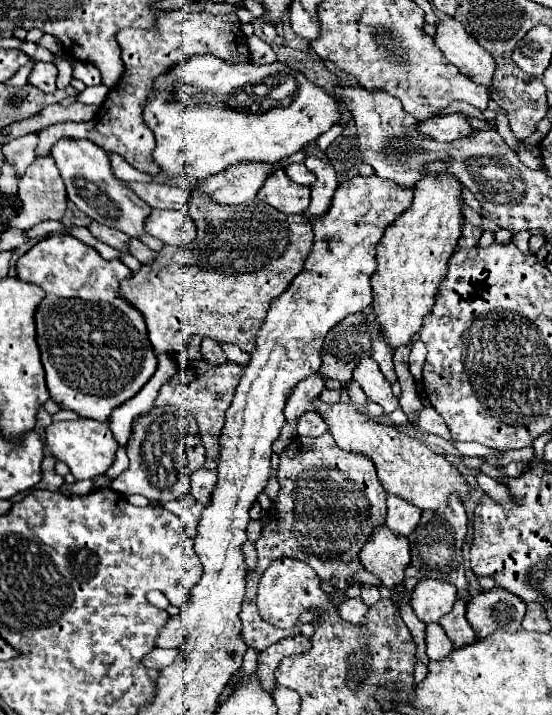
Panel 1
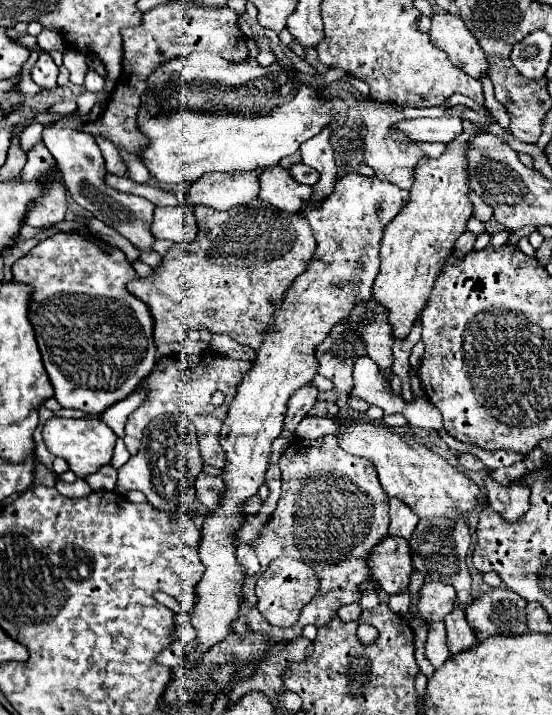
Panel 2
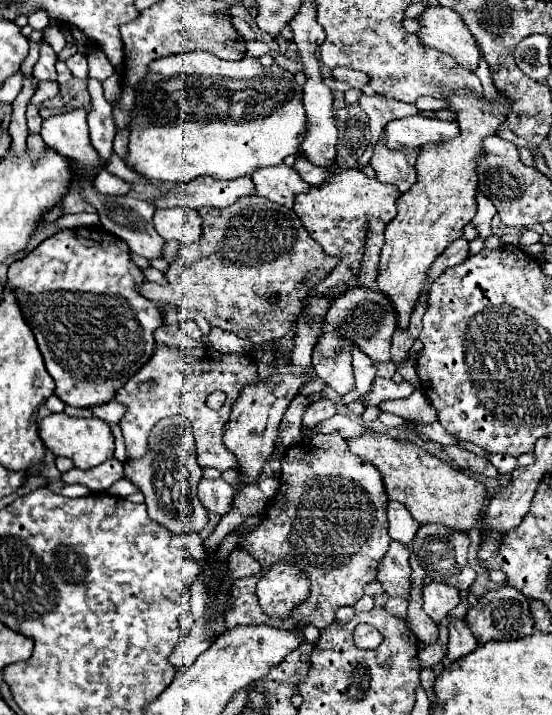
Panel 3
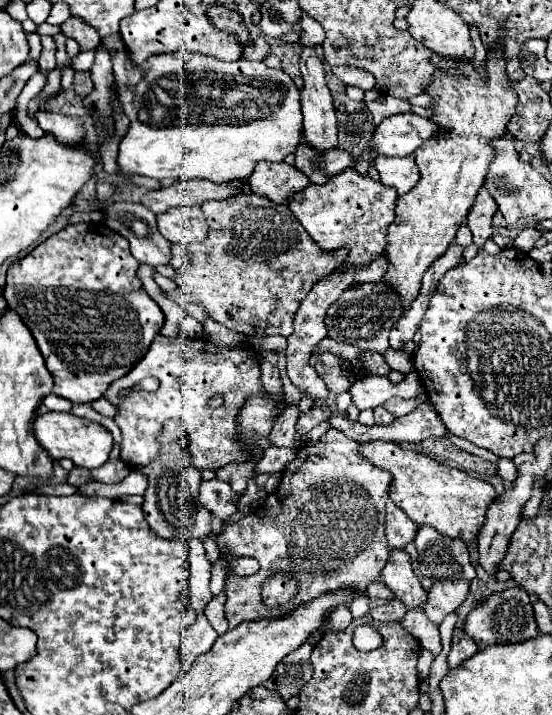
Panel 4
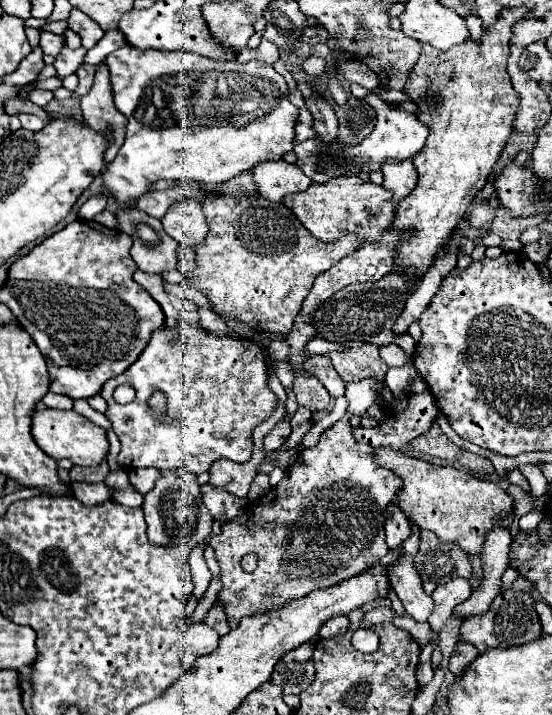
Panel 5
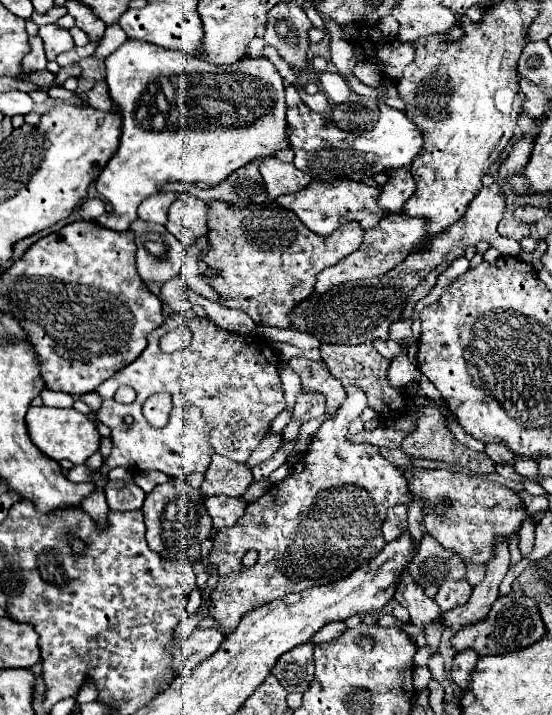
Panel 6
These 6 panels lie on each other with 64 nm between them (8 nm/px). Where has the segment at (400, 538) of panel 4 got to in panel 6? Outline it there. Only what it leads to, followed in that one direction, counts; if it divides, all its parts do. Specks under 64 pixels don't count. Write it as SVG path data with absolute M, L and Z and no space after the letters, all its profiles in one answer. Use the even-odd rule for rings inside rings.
M396 504L396 506L392 506L388 510L388 518L386 518L384 526L382 526L386 542L392 542L398 536L402 536L402 532L406 532L406 528L408 528L408 524L406 524L406 510L408 510L406 504Z

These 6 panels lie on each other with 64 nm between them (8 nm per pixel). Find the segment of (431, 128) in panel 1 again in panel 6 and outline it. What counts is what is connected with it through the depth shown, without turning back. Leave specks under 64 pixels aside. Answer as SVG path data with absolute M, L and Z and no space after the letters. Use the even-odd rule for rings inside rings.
M294 84L286 88L286 104L288 104L288 138L290 146L296 154L294 166L298 170L308 172L314 180L332 182L338 178L350 178L350 180L364 180L364 176L374 176L378 172L386 172L390 168L410 166L412 158L420 154L422 150L422 132L408 116L400 110L394 110L386 106L384 100L376 100L380 118L376 126L370 132L364 134L350 134L338 130L334 124L326 126L324 118L320 114L312 112L300 98L300 92Z

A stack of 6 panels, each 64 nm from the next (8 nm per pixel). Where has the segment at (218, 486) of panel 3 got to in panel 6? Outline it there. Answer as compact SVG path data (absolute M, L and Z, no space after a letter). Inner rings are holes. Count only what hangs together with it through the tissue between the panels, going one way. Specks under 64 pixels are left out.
M210 496L204 500L208 514L212 516L214 528L220 530L222 526L232 526L244 514L246 500L244 498L230 498L230 496Z

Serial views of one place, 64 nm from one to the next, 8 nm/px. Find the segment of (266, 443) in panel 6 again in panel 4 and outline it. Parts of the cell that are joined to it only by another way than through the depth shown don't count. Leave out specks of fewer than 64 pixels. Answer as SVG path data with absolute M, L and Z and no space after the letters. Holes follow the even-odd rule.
M288 404L272 428L272 434L270 434L272 446L286 446L286 448L300 446L300 436L296 434L298 418L300 418L298 404Z

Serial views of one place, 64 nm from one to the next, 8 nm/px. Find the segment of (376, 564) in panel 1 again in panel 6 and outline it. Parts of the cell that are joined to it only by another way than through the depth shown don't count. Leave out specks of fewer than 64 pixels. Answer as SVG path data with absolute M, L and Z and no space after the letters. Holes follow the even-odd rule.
M408 570L400 574L394 598L410 612L410 622L418 628L426 628L440 614L440 608L424 594L422 586L412 580Z

